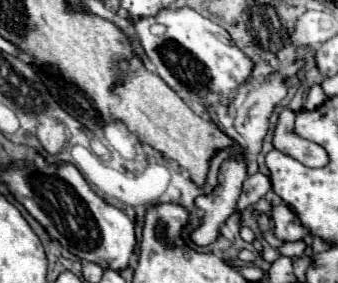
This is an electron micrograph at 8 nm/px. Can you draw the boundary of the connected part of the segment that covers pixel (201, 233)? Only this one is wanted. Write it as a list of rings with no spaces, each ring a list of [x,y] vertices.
[[[229,159],[221,165],[217,189],[211,195],[201,195],[195,199],[197,209],[205,213],[199,221],[199,227],[193,229],[189,235],[195,245],[207,247],[217,241],[217,237],[221,235],[221,227],[229,219],[229,215],[235,213],[237,199],[241,195],[245,179],[247,179],[245,163]]]

